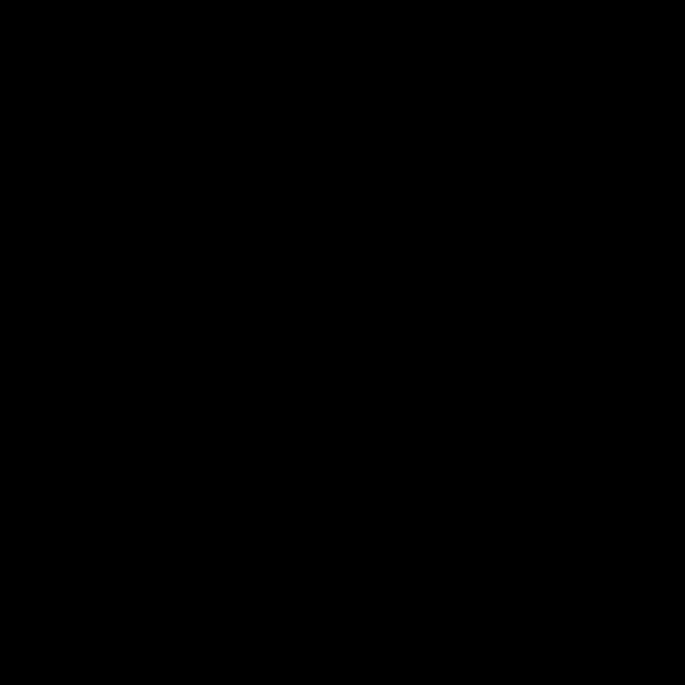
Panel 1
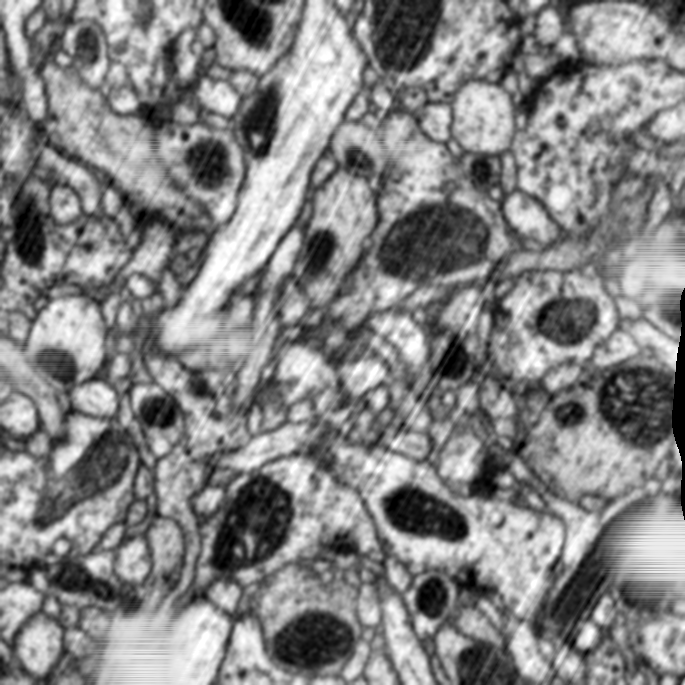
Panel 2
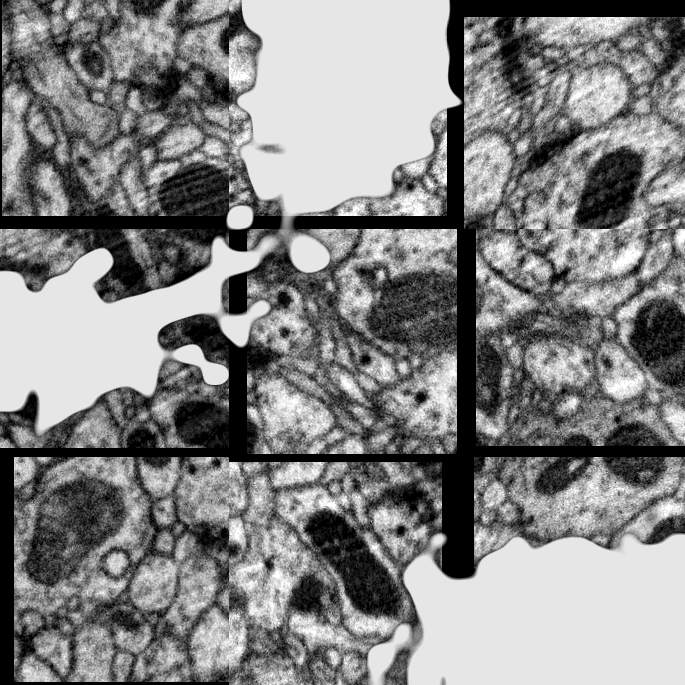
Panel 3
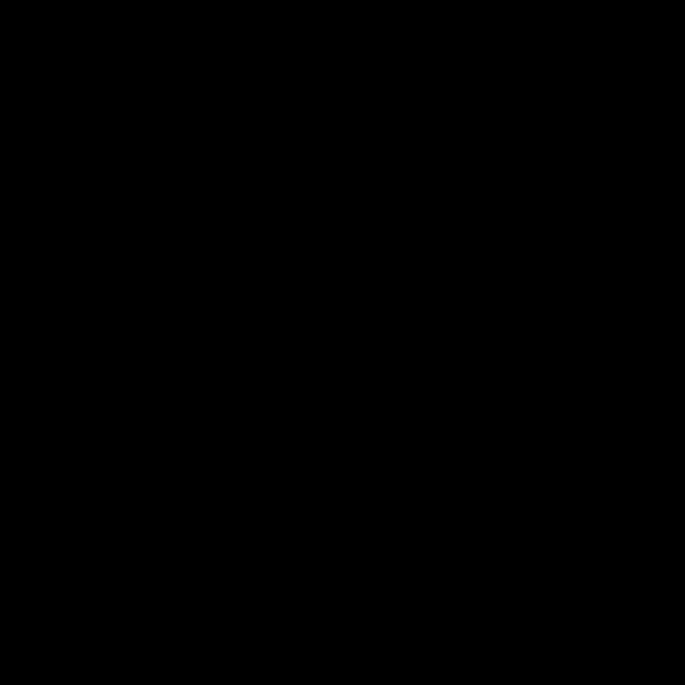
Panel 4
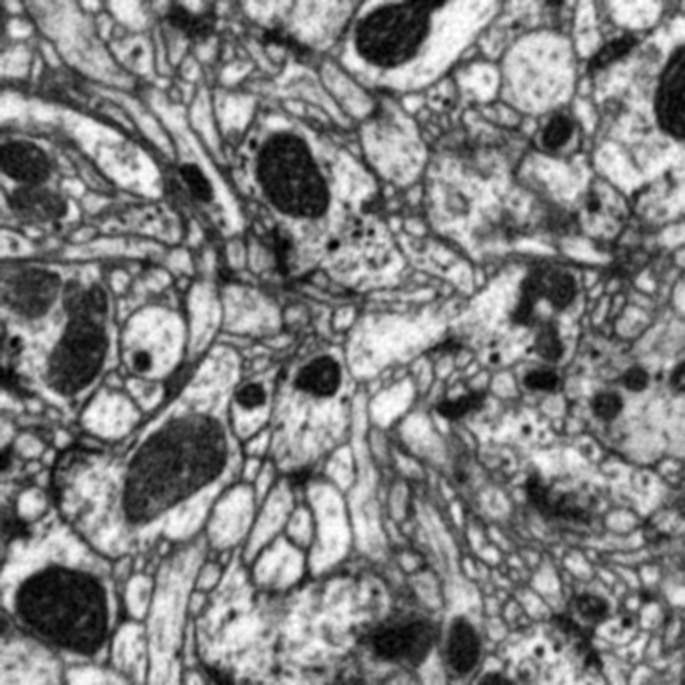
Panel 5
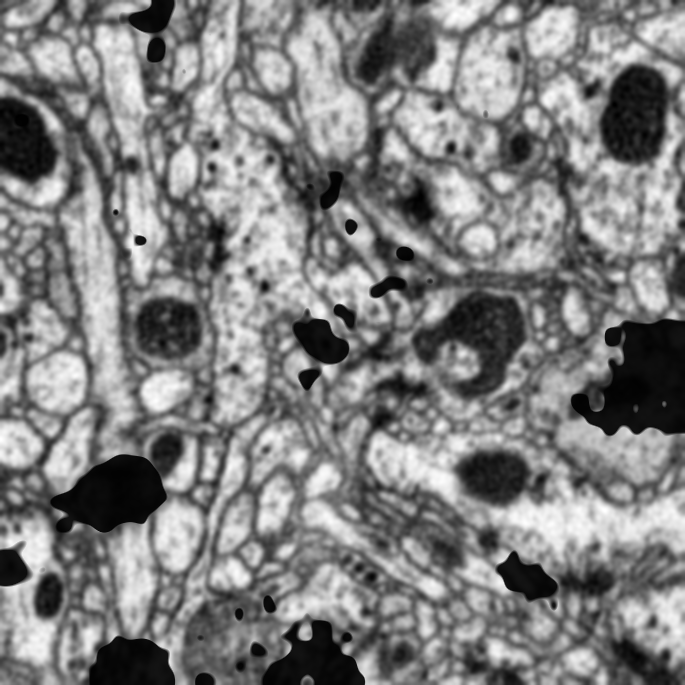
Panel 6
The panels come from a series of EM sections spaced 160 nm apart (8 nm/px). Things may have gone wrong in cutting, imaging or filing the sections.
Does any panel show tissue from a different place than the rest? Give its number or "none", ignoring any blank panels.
none

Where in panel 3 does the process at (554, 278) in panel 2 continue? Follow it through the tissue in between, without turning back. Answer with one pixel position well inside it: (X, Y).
(551, 364)

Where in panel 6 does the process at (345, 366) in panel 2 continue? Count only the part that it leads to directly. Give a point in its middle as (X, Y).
(327, 478)

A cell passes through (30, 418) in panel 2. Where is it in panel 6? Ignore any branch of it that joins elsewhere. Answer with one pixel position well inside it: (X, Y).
(14, 445)

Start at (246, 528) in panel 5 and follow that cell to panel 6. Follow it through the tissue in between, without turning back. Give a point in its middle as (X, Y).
(178, 525)

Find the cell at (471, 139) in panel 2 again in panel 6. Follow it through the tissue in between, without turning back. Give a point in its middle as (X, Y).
(491, 77)

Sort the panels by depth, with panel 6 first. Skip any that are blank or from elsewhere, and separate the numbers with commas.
6, 5, 3, 2

